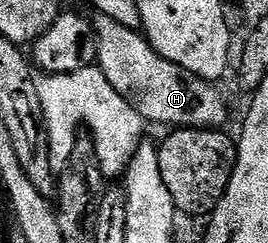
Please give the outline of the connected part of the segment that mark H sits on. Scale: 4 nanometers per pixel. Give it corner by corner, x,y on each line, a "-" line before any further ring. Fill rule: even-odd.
96,16
93,21
95,31
95,46
97,47
97,67
105,75
105,79
109,79
109,83
113,83
113,91
117,91
117,95
121,95
121,99
125,99
125,103
129,103
133,108
143,116
144,122
160,121
163,125
171,125
167,127
186,127
189,129
219,129
227,121
227,101
221,94
215,90
216,86
212,82
205,81
201,77
194,77
192,73
185,73
178,65
169,63
165,58
156,51
152,45
147,42
147,38
143,36
139,29
130,29
129,27
121,27
121,23
113,23
113,19
108,17

